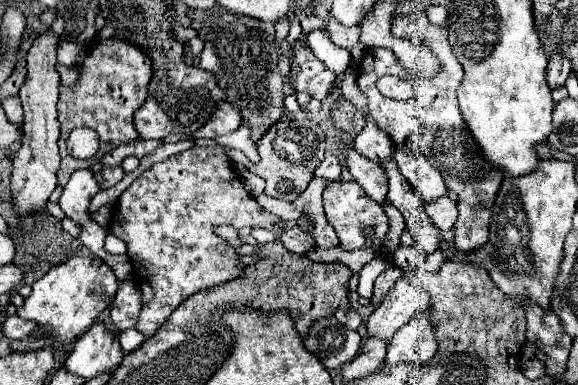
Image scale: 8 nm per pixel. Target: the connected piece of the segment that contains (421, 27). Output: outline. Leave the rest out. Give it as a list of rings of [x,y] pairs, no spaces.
[[[403,16],[393,22],[393,36],[395,38],[429,36],[431,50],[439,56],[439,60],[443,64],[443,72],[437,78],[423,82],[423,86],[419,86],[417,94],[413,98],[393,100],[393,98],[383,96],[375,82],[385,74],[393,74],[393,76],[399,76],[405,80],[415,80],[415,78],[409,76],[399,66],[395,54],[389,48],[381,48],[375,52],[369,48],[365,52],[365,58],[361,60],[361,68],[359,68],[361,76],[359,76],[357,84],[367,94],[367,104],[369,104],[371,116],[375,118],[377,126],[389,134],[395,148],[405,148],[409,152],[421,152],[443,174],[447,188],[457,192],[459,216],[453,226],[453,232],[455,232],[453,248],[457,248],[459,252],[477,250],[487,240],[491,206],[493,206],[493,200],[495,200],[495,194],[497,194],[497,188],[499,188],[503,176],[501,176],[501,172],[489,172],[489,168],[483,166],[485,160],[481,160],[481,156],[477,156],[477,148],[473,148],[473,140],[463,138],[465,124],[461,120],[461,112],[457,108],[457,96],[455,96],[455,90],[459,88],[459,84],[463,80],[463,68],[457,62],[457,58],[453,56],[451,44],[447,40],[447,28],[435,26],[429,20],[425,20],[425,24],[423,24],[423,20],[415,20],[415,16]]]

